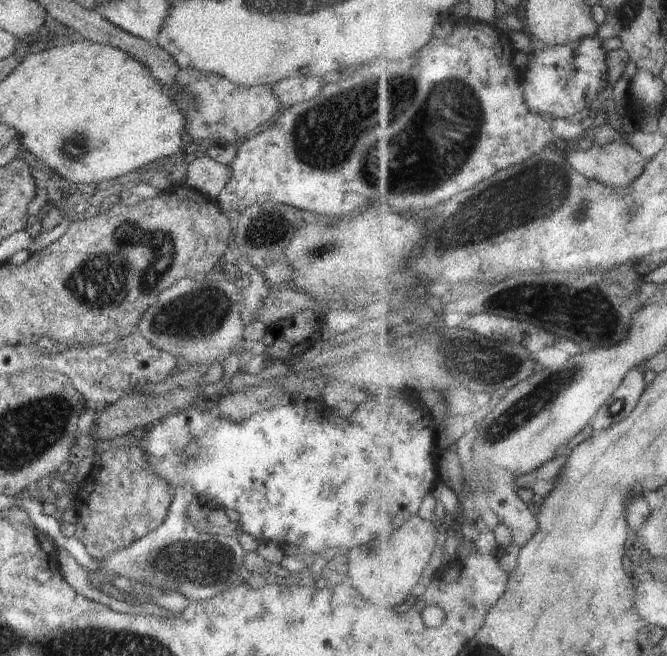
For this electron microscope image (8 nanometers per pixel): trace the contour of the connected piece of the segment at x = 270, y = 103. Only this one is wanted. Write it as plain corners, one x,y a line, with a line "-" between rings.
179,69
176,72
176,90
162,84
162,90
182,111
186,123
184,130
188,138
208,138
218,143
239,142
257,133
278,117
282,106
274,96
271,85
242,86
213,72
194,69

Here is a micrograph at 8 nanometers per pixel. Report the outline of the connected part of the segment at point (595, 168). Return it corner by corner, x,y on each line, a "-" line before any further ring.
573,141
564,150
578,172
602,184
623,189
632,186
644,174
648,160
642,154
632,154
634,147
630,148
626,142
620,142
618,154
618,143
603,147
593,145
589,150
579,150

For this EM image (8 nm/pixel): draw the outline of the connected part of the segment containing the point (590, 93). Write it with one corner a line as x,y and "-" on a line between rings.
594,36
562,46
538,45
527,62
523,78
524,94
532,112
542,114
544,118
563,118
569,121
586,108
594,111
598,96
610,84
609,52
603,42
602,38

